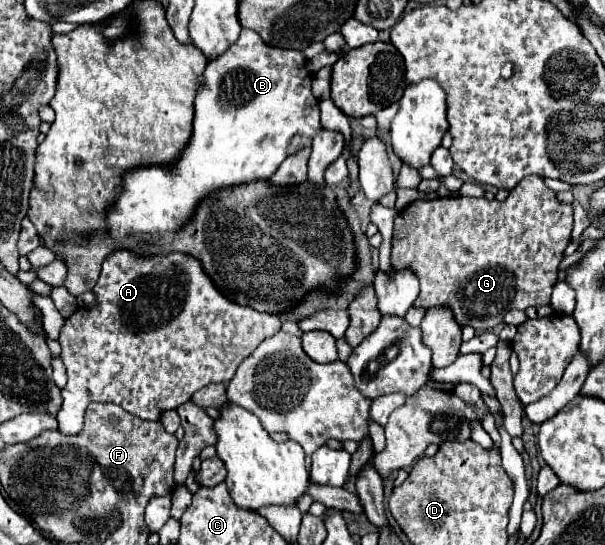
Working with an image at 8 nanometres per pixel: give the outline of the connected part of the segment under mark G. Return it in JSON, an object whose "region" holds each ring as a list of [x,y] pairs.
{"region":[[[526,177],[522,179],[508,195],[506,201],[488,201],[484,197],[480,197],[478,201],[474,197],[442,197],[442,199],[434,199],[434,201],[414,201],[410,203],[404,211],[398,213],[396,221],[394,221],[394,239],[392,239],[392,265],[396,269],[402,269],[402,267],[412,267],[416,273],[418,273],[418,279],[420,279],[420,295],[418,299],[414,301],[416,307],[434,307],[434,305],[448,305],[454,315],[456,315],[456,321],[460,325],[470,325],[474,329],[494,329],[496,325],[502,323],[504,315],[512,309],[526,309],[526,307],[532,307],[532,305],[548,305],[550,301],[550,293],[552,293],[552,287],[558,279],[558,265],[562,261],[562,253],[566,249],[566,245],[570,243],[570,231],[572,231],[572,207],[570,205],[562,205],[556,201],[556,193],[550,191],[542,177]]]}

